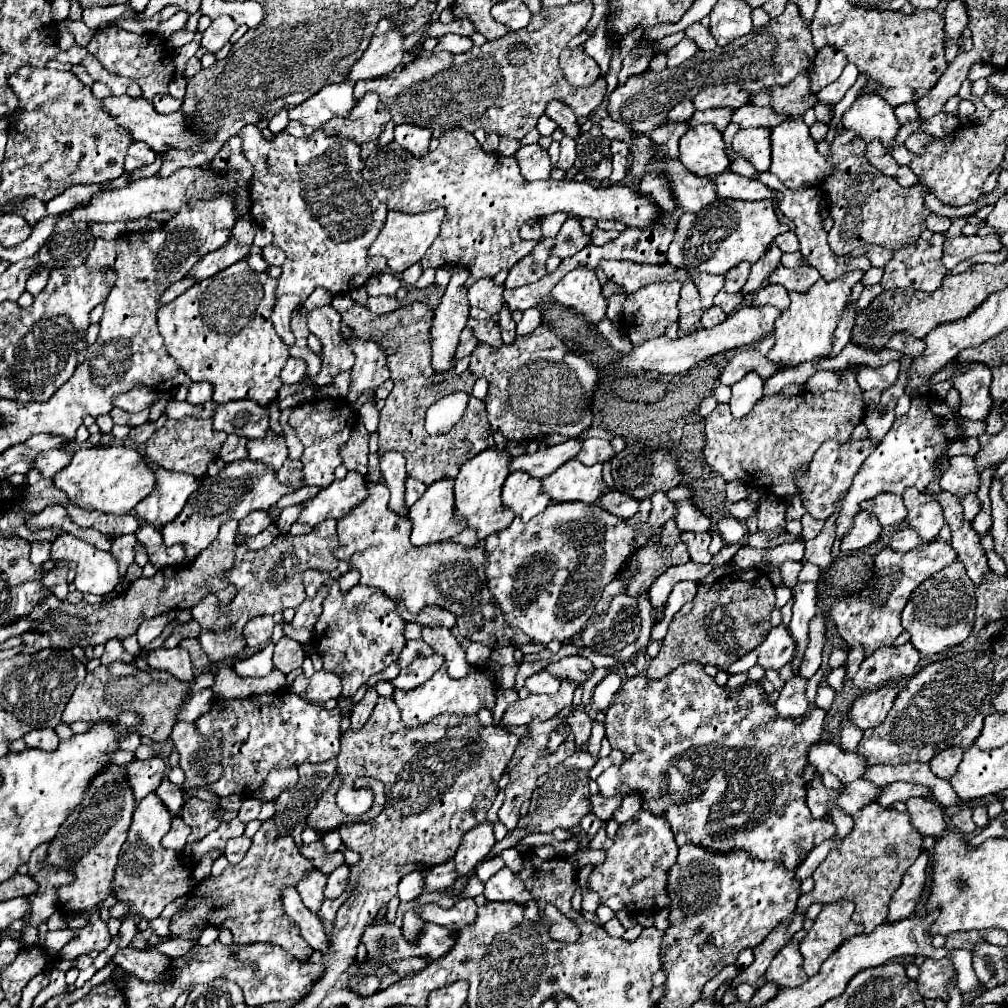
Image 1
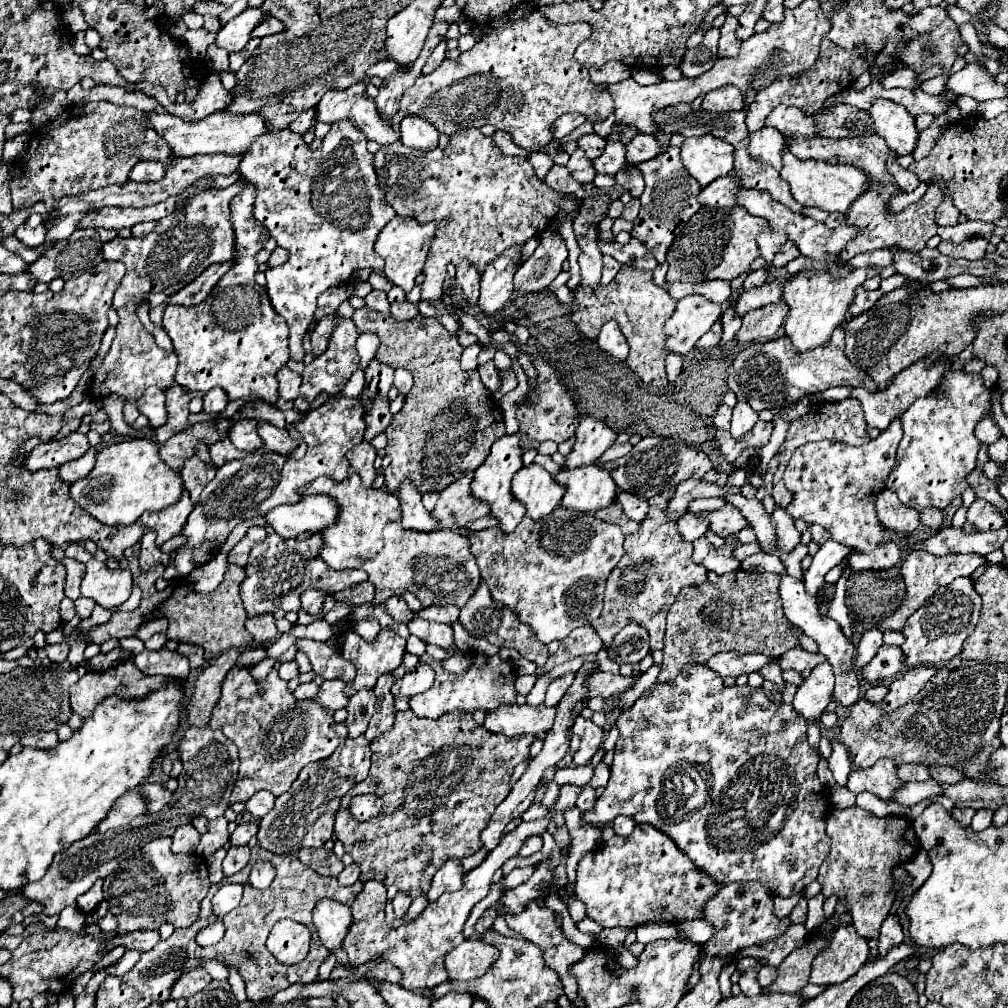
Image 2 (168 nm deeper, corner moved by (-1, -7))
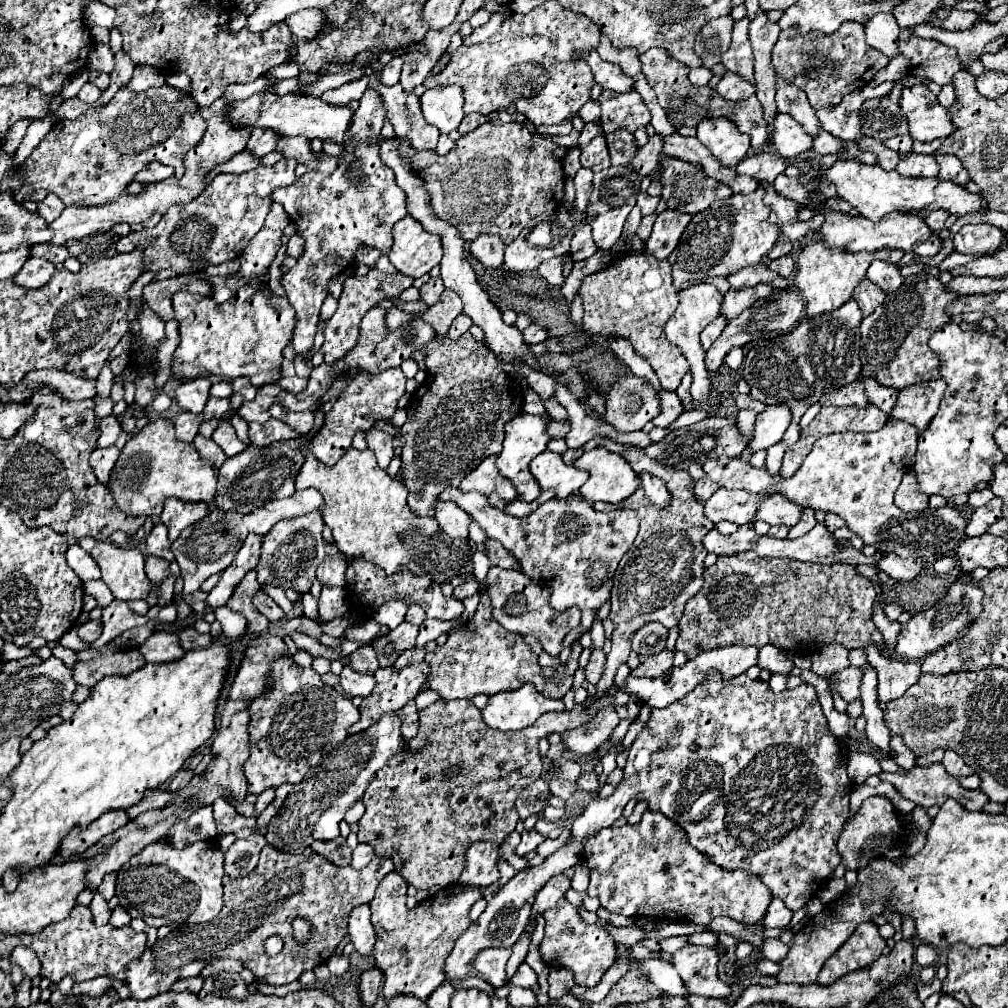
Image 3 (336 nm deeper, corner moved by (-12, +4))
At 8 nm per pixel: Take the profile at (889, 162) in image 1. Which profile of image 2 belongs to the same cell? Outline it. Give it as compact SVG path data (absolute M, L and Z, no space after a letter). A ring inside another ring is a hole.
M890 152L890 154L888 154L886 168L888 168L890 176L896 180L896 184L898 184L904 192L912 192L912 190L920 184L918 176L914 176L910 170L906 170L906 168L900 168L900 166L898 166L898 162L896 162L896 154L894 154L894 152Z

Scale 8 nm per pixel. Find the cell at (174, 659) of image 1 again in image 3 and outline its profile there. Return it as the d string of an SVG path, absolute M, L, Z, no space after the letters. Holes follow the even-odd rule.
M153 633L141 647L141 653L147 663L165 663L173 659L181 659L185 651L179 645L177 633Z

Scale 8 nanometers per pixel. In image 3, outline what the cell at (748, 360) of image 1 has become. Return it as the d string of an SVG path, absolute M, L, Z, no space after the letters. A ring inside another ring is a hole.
M853 299L843 303L837 311L829 315L817 315L817 319L803 317L787 335L779 335L773 339L761 339L751 343L751 349L743 361L743 379L751 387L751 397L765 401L767 405L787 405L793 413L793 421L785 431L783 439L767 449L765 469L771 475L779 475L781 461L785 451L797 441L801 429L799 421L803 413L821 399L823 393L831 393L849 381L859 379L861 361L859 361L859 325L861 325L861 309Z

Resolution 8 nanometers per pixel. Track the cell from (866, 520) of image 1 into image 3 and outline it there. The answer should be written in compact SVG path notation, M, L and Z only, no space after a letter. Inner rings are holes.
M887 553L887 555L883 555L883 559L879 561L877 567L897 581L913 581L921 573L923 561L917 559L917 557L903 559L895 553Z

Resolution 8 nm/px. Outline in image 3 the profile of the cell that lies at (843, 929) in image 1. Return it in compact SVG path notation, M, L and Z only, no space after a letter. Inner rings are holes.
M861 923L855 933L825 961L817 983L831 985L855 969L869 967L881 957L885 945L887 943L879 935L875 923Z

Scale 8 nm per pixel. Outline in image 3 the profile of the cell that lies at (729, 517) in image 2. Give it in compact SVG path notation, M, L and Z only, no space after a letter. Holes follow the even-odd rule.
M771 495L761 501L761 507L757 511L755 519L763 519L769 525L787 525L793 527L801 521L803 507L797 507L791 499L785 499L783 495Z

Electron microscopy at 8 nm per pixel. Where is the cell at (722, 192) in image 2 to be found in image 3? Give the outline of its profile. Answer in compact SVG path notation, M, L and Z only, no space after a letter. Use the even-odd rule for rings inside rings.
M759 153L759 155L751 155L745 157L739 165L737 165L737 173L739 175L751 175L757 181L773 181L779 173L783 173L787 169L787 161L781 159L779 153Z

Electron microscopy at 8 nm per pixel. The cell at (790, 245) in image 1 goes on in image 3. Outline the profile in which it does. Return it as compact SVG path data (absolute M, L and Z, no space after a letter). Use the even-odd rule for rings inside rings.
M779 241L771 251L769 251L769 255L767 255L767 259L779 259L779 257L783 257L783 255L787 255L787 253L791 253L793 251L793 243L791 241Z

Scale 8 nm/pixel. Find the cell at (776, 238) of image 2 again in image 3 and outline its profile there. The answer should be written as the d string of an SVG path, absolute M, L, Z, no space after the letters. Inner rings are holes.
M765 183L761 187L765 189L765 203L771 207L771 217L769 217L771 223L781 227L785 223L797 221L797 203L785 199L785 195L777 195L773 191L773 183Z

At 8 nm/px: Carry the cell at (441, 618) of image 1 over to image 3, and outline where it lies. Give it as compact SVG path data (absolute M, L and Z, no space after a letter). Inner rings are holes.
M467 579L465 583L461 583L459 587L455 587L455 597L457 599L465 599L465 597L471 597L471 595L475 595L477 593L477 589L479 589L479 583L477 583L477 579Z

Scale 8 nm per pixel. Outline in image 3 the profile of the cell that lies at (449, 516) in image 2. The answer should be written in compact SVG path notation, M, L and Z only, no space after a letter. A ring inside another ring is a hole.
M489 455L475 471L471 471L459 485L461 491L479 491L483 495L491 495L497 493L501 499L505 499L507 503L513 501L517 497L517 489L513 487L513 483L509 483L509 479L501 477L497 467L495 467L495 455Z

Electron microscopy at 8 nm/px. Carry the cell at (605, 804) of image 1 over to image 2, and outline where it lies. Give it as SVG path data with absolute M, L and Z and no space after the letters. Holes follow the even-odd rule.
M584 786L584 788L582 788L582 794L578 796L578 808L580 808L582 812L592 810L592 808L594 808L594 802L596 802L594 788L592 788L592 786Z

